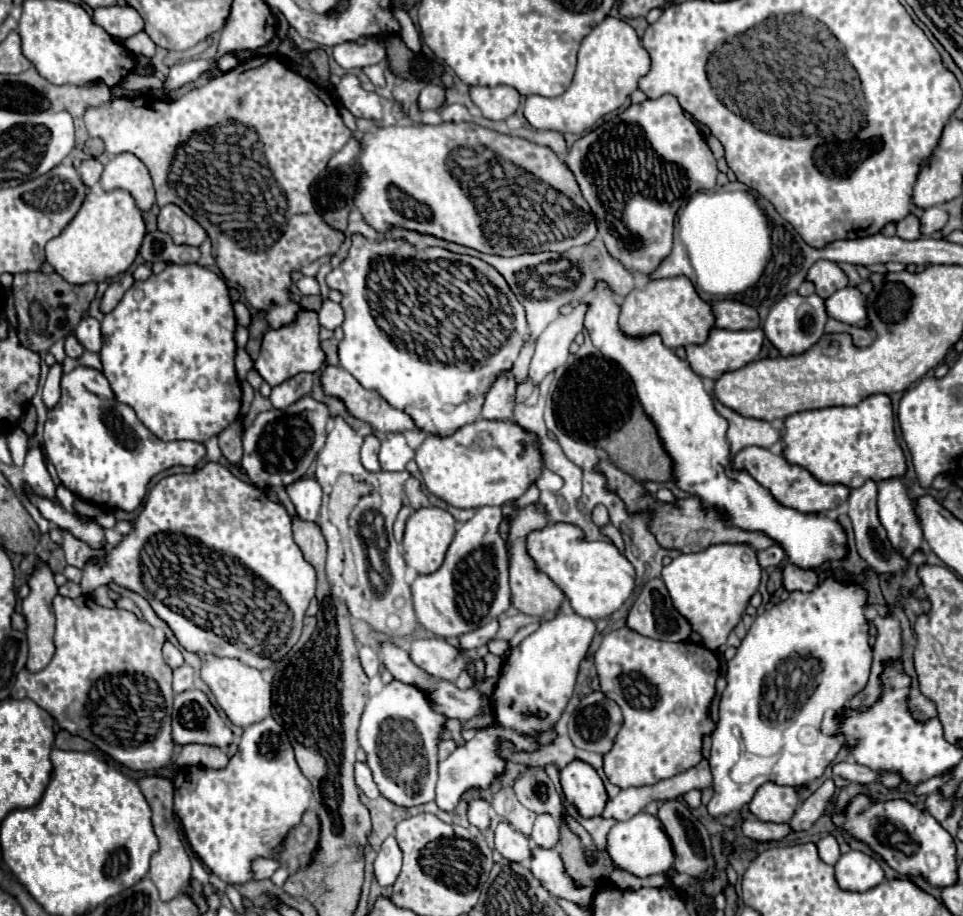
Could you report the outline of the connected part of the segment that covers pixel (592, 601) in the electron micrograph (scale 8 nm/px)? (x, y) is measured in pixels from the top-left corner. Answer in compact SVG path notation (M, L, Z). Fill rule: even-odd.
M549 524L527 536L527 548L537 566L565 592L573 610L591 620L611 616L635 588L635 568L611 542L585 542L583 532L571 524Z

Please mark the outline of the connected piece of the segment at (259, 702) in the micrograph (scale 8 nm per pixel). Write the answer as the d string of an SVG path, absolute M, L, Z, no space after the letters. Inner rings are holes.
M203 658L201 680L211 688L217 704L223 708L227 718L241 728L247 728L255 722L261 722L269 716L271 710L271 684L267 684L259 670L239 662L239 658Z

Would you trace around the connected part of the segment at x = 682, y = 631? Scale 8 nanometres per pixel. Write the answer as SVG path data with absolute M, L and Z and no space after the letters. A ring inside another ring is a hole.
M661 578L645 584L627 616L627 626L647 638L667 642L685 642L693 632L687 618L675 610Z

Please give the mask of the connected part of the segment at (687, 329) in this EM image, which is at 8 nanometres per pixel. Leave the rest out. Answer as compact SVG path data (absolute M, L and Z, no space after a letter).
M685 276L649 280L643 288L631 290L621 302L619 328L629 338L647 338L659 334L667 348L679 348L689 344L703 344L715 324L711 306L703 302L691 280Z

